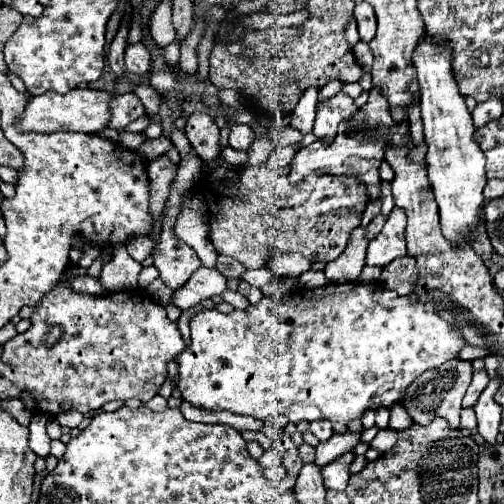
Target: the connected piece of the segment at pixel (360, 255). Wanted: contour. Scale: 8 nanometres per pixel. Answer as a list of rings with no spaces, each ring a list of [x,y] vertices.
[[[356,227],[350,235],[350,241],[346,245],[346,251],[326,265],[324,273],[330,283],[356,283],[362,267],[366,265],[366,247],[368,237],[364,227]]]

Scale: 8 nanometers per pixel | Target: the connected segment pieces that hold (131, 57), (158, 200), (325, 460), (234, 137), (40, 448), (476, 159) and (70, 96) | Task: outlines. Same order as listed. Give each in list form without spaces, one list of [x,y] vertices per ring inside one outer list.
[[[144,43],[128,45],[126,47],[126,71],[134,75],[144,75],[150,69],[150,57]]]
[[[160,155],[158,159],[148,163],[148,179],[150,179],[150,209],[154,215],[154,221],[162,213],[166,199],[168,199],[168,187],[172,185],[176,177],[176,163],[168,159],[168,155]]]
[[[346,431],[344,435],[334,433],[328,441],[320,443],[320,445],[316,447],[316,461],[314,461],[314,463],[316,463],[320,469],[326,467],[328,463],[332,463],[334,459],[338,459],[340,455],[348,453],[354,445],[358,445],[358,439],[360,439],[360,433],[350,433],[350,431]]]
[[[232,125],[230,127],[230,141],[228,141],[228,145],[232,149],[246,151],[246,149],[250,149],[252,141],[254,141],[254,133],[252,133],[252,129],[248,125]]]
[[[34,415],[32,423],[28,425],[28,429],[30,429],[30,449],[42,459],[46,459],[50,455],[50,441],[52,441],[44,431],[46,423],[48,423],[46,415]]]
[[[426,37],[414,53],[414,63],[422,93],[420,109],[424,137],[428,143],[428,177],[436,195],[436,203],[440,207],[442,233],[446,239],[456,241],[458,237],[468,237],[480,223],[480,213],[484,207],[482,189],[486,185],[486,157],[482,149],[474,143],[472,117],[468,113],[464,97],[458,93],[458,85],[452,75],[452,51],[448,47],[432,45],[432,39]]]
[[[72,89],[70,93],[44,93],[32,97],[24,117],[18,123],[20,131],[36,131],[36,133],[54,133],[54,131],[78,131],[78,133],[98,133],[110,123],[110,101],[112,95],[108,91],[96,89]]]

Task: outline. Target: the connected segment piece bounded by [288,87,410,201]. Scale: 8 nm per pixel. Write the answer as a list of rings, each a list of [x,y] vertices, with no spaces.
[[[374,87],[370,89],[370,99],[368,103],[346,123],[340,125],[340,131],[334,139],[334,143],[326,145],[320,139],[310,143],[308,147],[300,149],[296,157],[290,163],[290,173],[288,179],[292,185],[298,185],[306,175],[316,173],[316,175],[354,175],[366,183],[368,197],[374,201],[380,195],[380,177],[378,177],[378,167],[384,161],[384,151],[388,145],[408,145],[408,125],[394,123],[390,115],[390,107],[386,97]]]

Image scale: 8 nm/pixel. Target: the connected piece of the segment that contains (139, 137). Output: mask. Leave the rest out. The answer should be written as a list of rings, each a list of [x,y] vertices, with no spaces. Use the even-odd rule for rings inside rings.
[[[125,130],[119,132],[120,145],[129,149],[137,149],[145,140],[144,133],[131,133]]]

